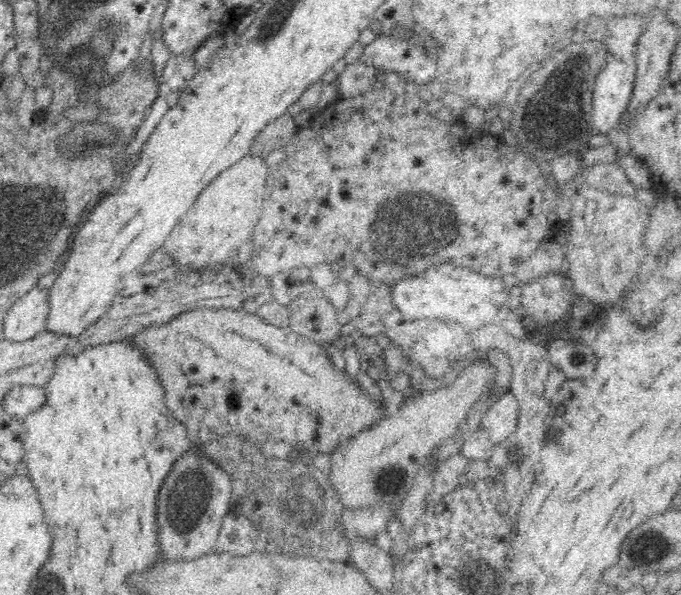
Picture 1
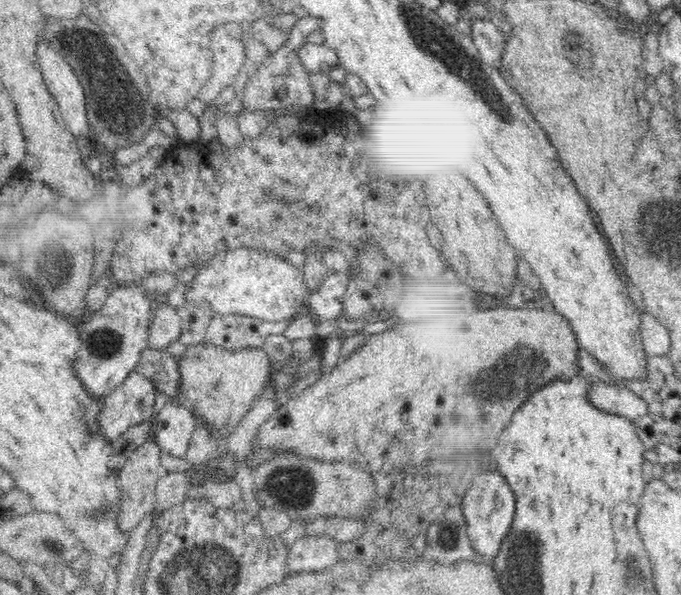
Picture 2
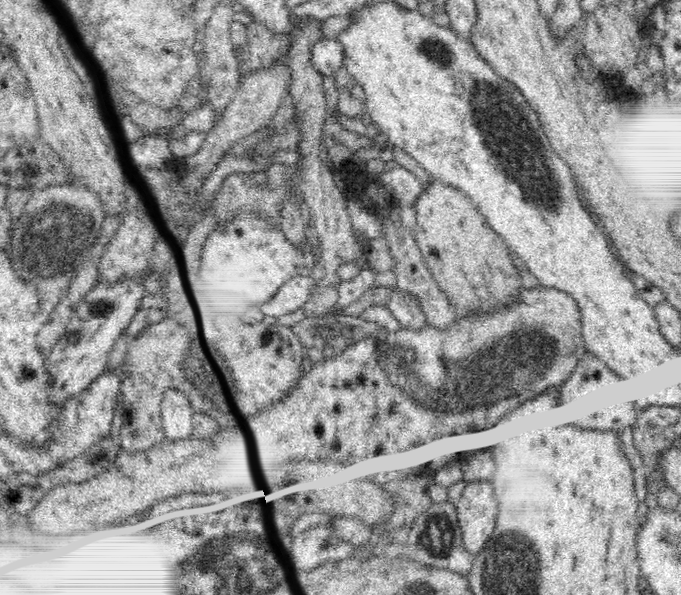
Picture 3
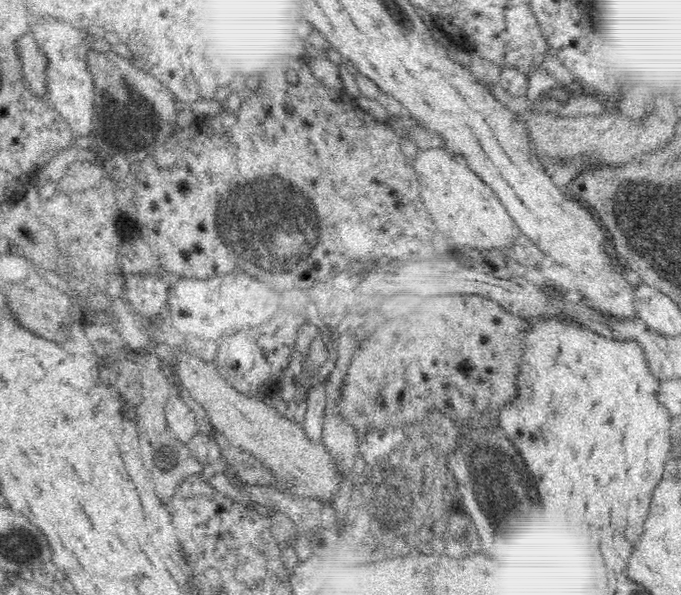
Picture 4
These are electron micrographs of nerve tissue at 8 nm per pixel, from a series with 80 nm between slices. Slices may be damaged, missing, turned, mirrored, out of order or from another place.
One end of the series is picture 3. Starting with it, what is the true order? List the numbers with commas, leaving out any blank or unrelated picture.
3, 2, 1, 4

